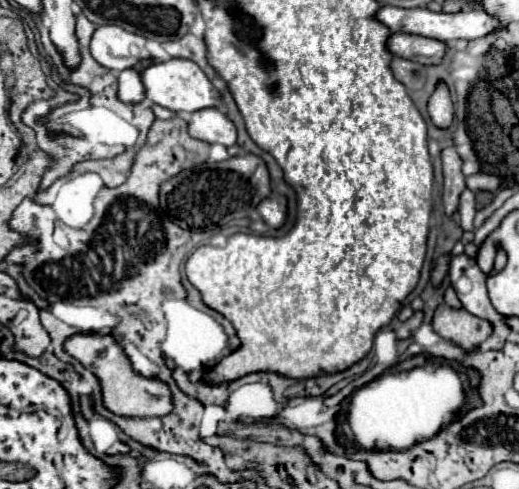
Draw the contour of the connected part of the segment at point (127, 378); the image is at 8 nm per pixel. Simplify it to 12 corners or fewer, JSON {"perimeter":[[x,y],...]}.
{"perimeter":[[74,334],[64,352],[118,416],[172,412],[170,390],[138,376],[108,334]]}

